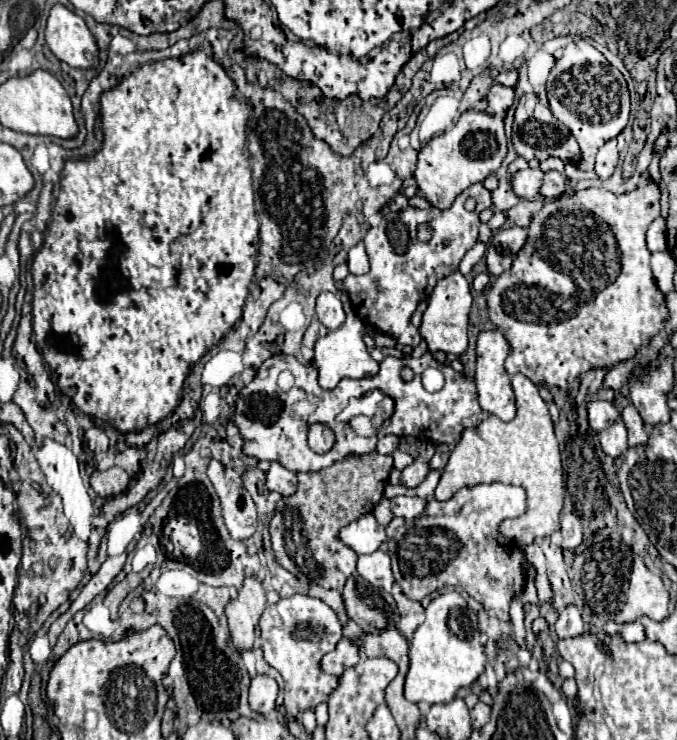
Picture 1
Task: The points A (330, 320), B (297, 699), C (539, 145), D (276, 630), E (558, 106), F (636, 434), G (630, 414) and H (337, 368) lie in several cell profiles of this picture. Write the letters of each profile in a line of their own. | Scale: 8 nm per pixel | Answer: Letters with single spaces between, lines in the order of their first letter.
A
B D
C
E
F G
H

